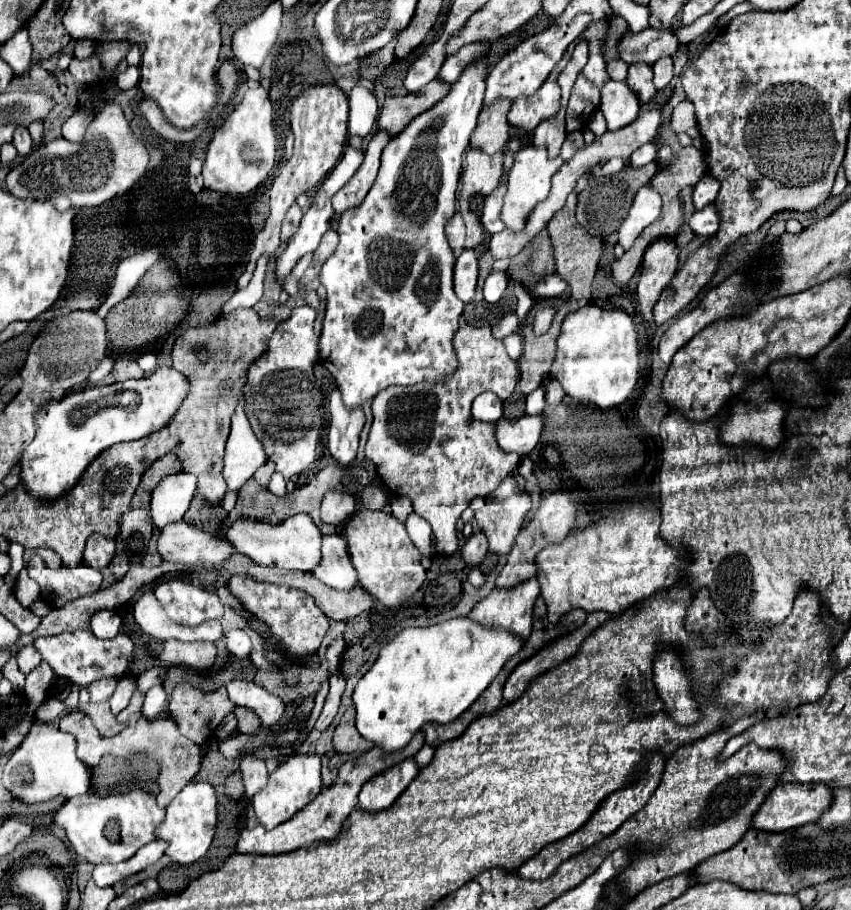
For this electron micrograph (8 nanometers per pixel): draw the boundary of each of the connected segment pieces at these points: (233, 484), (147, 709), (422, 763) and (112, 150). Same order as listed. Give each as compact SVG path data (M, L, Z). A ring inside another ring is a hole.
M243 399L233 415L231 435L225 447L223 459L223 477L229 491L239 491L245 481L253 477L253 473L267 461L261 441L251 431L251 425L243 413Z
M155 685L155 687L151 687L151 689L147 691L141 713L143 713L147 719L161 717L163 703L165 703L165 689L163 689L163 685Z
M425 745L413 759L417 761L417 767L419 769L423 769L423 767L427 767L427 763L433 759L433 753L435 753L435 749L431 747L431 745Z
M107 101L107 105L89 123L87 133L81 143L71 143L61 137L39 147L39 151L35 149L29 157L25 157L25 161L19 167L7 173L5 183L7 183L9 193L21 199L49 199L53 193L59 193L59 195L69 197L73 207L97 207L113 199L115 195L129 191L133 183L145 173L145 169L147 169L147 149L133 137L121 105L117 105L115 101Z

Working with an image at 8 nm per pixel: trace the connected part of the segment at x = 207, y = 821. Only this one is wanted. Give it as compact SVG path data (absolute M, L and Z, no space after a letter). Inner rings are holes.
M191 781L167 807L167 817L157 827L157 839L169 843L165 855L169 855L175 863L187 865L199 861L209 851L215 827L217 827L217 793L213 785L207 781Z

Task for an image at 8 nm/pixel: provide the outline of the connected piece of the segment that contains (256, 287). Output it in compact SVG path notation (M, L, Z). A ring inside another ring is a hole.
M267 261L257 263L257 269L255 269L253 279L249 281L249 285L245 289L235 291L233 297L222 306L221 319L224 319L233 309L255 305L263 297L263 281L265 281L265 271L267 271L265 267L267 267Z

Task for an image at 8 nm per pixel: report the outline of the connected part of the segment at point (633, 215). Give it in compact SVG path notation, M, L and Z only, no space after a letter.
M643 185L637 191L635 201L629 209L629 215L623 221L623 225L619 227L619 245L625 251L635 243L635 239L641 235L641 231L647 225L651 225L653 221L659 219L661 207L663 207L663 199L651 185Z

